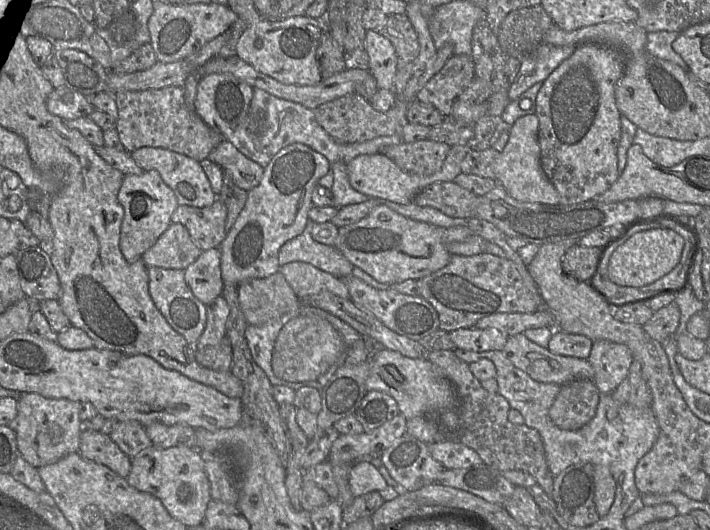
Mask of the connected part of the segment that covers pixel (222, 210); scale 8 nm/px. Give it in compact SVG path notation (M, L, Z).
M218 199L205 208L179 205L172 215L172 222L185 226L202 251L221 247L228 234L226 220L227 207Z

